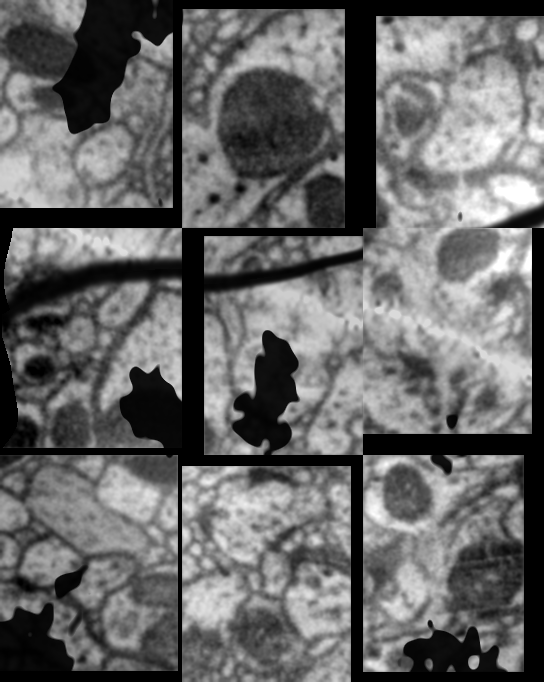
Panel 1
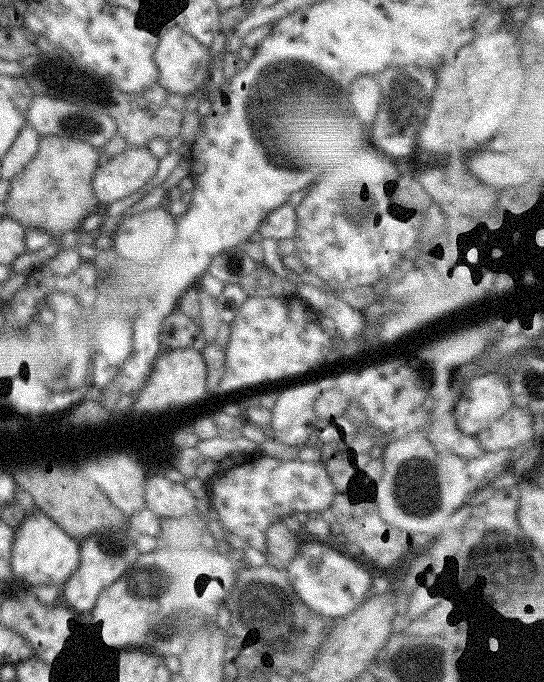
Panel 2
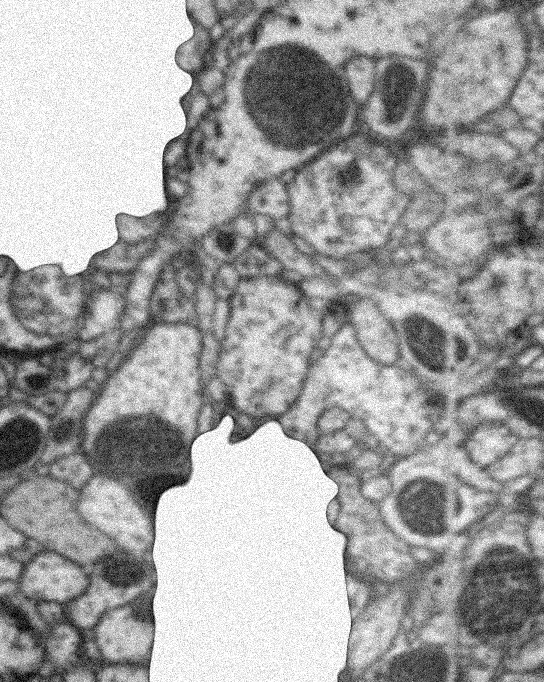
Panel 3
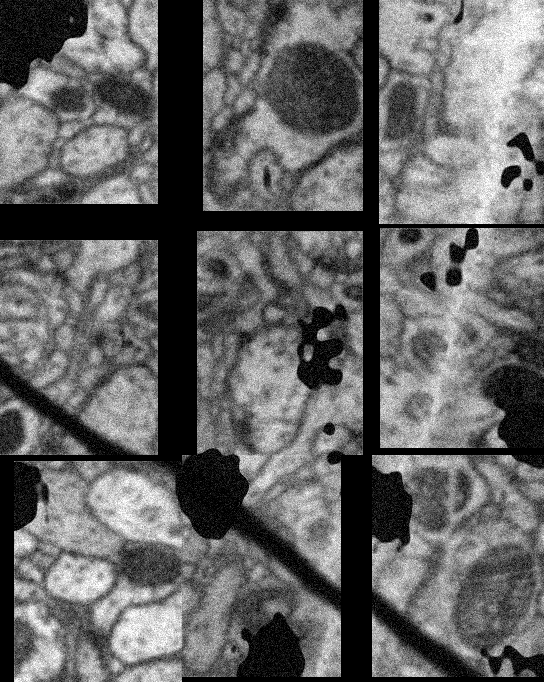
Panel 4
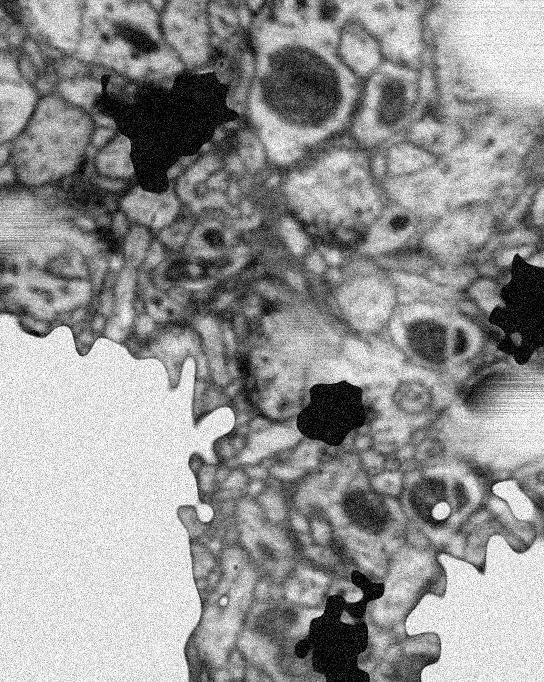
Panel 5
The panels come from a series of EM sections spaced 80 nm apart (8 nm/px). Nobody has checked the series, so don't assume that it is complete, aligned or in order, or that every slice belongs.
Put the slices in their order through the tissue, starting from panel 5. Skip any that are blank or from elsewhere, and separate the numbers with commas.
5, 4, 3, 2, 1

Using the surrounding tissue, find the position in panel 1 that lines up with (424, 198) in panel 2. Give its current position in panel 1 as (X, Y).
(429, 208)

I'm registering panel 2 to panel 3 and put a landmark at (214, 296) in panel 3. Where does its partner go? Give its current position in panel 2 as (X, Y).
(220, 318)

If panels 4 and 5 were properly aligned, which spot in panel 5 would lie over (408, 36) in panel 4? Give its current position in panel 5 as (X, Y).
(397, 26)

